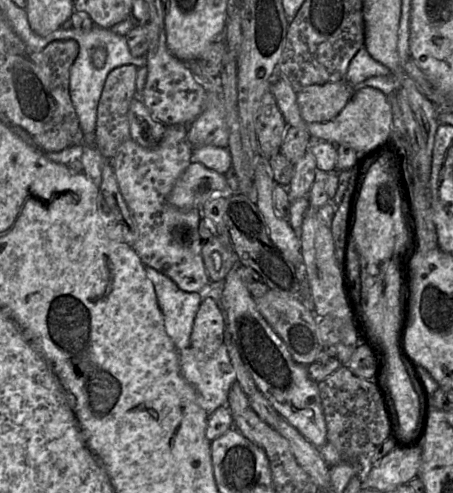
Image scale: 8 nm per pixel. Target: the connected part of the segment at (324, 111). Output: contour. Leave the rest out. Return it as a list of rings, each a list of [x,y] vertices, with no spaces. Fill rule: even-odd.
[[[347,81],[314,84],[297,91],[302,118],[308,123],[334,119],[352,98],[356,87]]]

